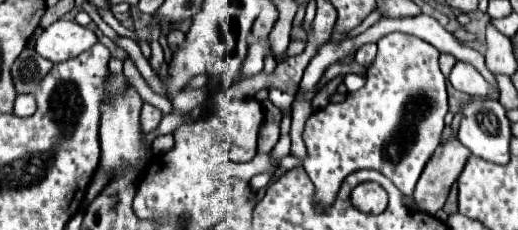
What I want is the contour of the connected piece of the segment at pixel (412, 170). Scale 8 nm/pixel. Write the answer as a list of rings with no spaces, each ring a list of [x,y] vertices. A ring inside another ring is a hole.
[[[389,33],[377,41],[379,51],[375,61],[369,67],[367,85],[357,93],[349,93],[343,103],[329,103],[323,109],[311,113],[303,129],[303,141],[307,147],[307,159],[303,163],[309,179],[315,183],[315,203],[317,208],[328,207],[339,191],[341,181],[359,169],[375,169],[381,171],[387,179],[395,183],[395,187],[413,195],[417,177],[431,157],[437,141],[441,141],[441,133],[445,129],[447,115],[447,91],[445,77],[439,69],[439,51],[427,41],[407,35],[407,33]]]

